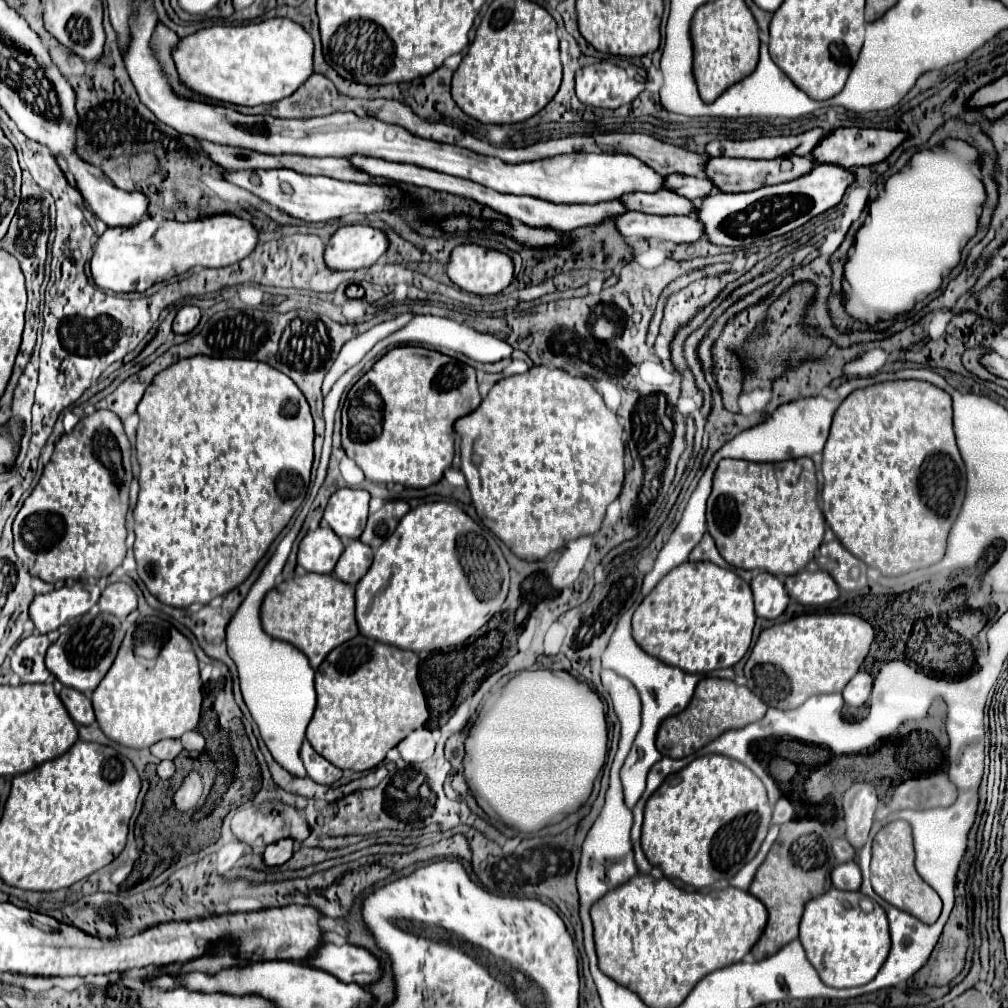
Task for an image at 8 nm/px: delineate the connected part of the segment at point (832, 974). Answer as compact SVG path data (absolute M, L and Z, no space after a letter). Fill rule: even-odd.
M829 889L805 905L799 927L799 941L807 951L807 959L817 969L821 981L829 987L865 985L877 975L883 961L887 959L891 941L885 911L873 903L873 911L865 913L859 907L861 899L861 891ZM843 901L849 901L851 907L845 909Z

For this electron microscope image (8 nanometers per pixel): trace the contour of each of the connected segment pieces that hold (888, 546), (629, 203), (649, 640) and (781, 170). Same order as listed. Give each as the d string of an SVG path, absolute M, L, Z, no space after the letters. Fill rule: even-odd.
M905 379L905 381L883 381L883 383L875 383L869 385L865 389L857 389L853 391L835 411L833 415L833 425L831 425L831 433L829 439L825 443L823 449L823 515L827 525L833 529L835 537L843 543L843 547L847 551L851 551L855 557L859 557L861 561L865 561L869 567L879 569L883 575L887 577L895 577L895 575L903 575L915 569L923 569L929 565L935 565L937 561L943 559L945 555L945 541L949 535L949 529L955 521L955 517L961 511L961 503L965 497L965 465L963 459L959 455L959 449L955 445L955 435L953 435L953 411L951 411L951 397L949 393L945 393L943 389L927 383L927 381L915 381L915 379Z
M667 189L655 193L633 191L621 197L621 203L627 211L643 211L653 215L693 215L695 205L689 199L673 195Z
M683 563L671 569L633 613L633 639L659 661L687 673L733 667L749 649L755 625L751 587L713 563Z
M785 155L785 157L771 159L771 161L711 157L705 163L705 175L723 193L743 193L743 191L755 191L755 189L767 187L767 185L777 185L777 183L793 181L793 179L805 175L811 167L813 167L813 159L811 157L797 157L797 155Z

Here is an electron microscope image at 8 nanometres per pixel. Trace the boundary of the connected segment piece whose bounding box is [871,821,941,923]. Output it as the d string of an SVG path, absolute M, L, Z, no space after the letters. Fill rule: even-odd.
M891 821L873 839L873 859L871 859L871 883L873 891L891 903L893 907L907 911L921 919L923 923L935 923L941 913L939 895L919 877L913 865L913 839L907 821Z

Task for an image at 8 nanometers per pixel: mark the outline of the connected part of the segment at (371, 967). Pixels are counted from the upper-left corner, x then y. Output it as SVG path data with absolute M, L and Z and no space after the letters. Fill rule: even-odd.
M325 943L307 959L307 963L323 971L327 969L327 973L335 975L343 983L359 983L363 987L377 983L383 977L381 961L365 947L357 945L337 947Z

